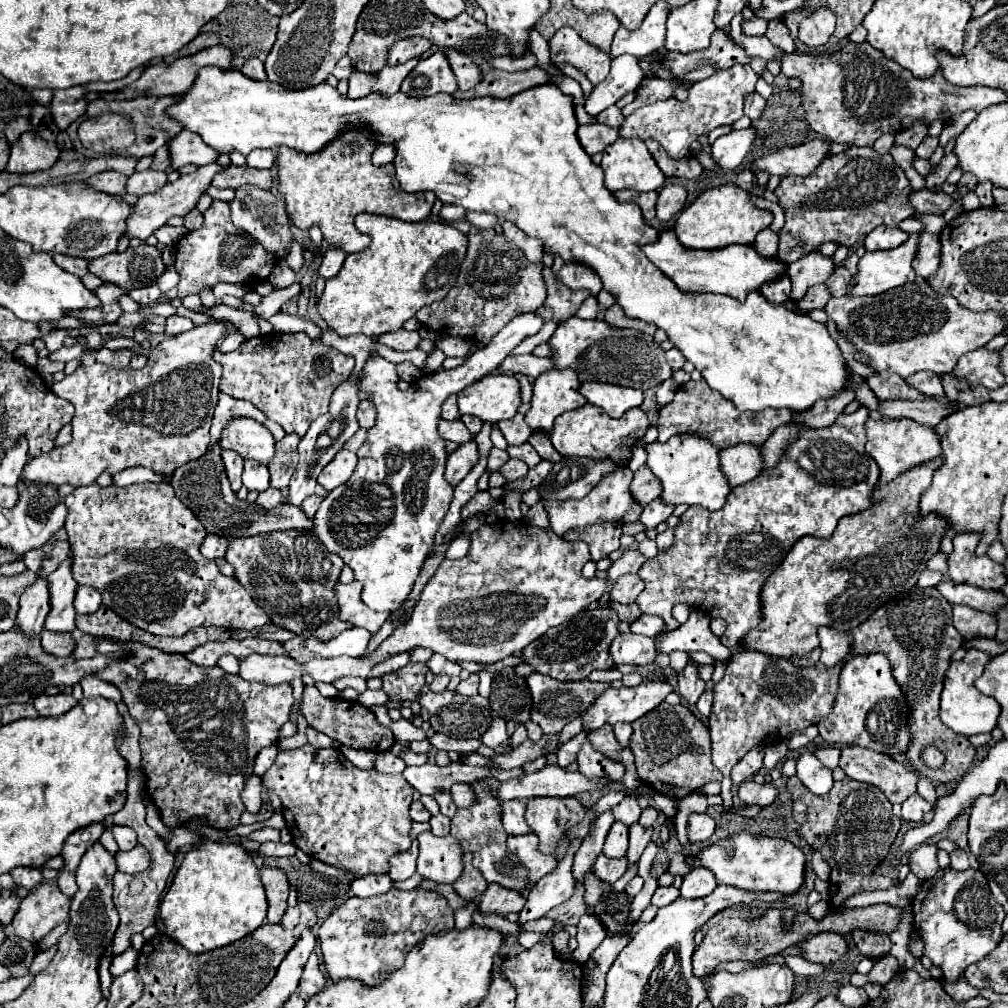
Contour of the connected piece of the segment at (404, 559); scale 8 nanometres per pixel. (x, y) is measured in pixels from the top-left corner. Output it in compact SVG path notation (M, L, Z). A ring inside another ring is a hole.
M522 313L492 337L486 347L470 355L464 365L424 373L418 381L410 383L406 391L400 391L396 385L395 364L382 357L366 361L360 389L372 393L378 421L358 449L358 465L348 483L330 491L314 515L314 533L328 545L328 549L332 549L332 553L340 553L344 563L352 567L356 581L364 585L362 599L370 609L388 613L400 609L400 603L404 603L404 597L412 591L420 565L424 563L424 557L428 557L438 527L448 513L452 501L452 485L444 479L448 451L444 439L438 435L442 403L494 371L520 341L536 335L542 323L544 321L536 317L536 313ZM376 483L386 485L394 497L378 497L376 489L352 489L352 485L368 487Z

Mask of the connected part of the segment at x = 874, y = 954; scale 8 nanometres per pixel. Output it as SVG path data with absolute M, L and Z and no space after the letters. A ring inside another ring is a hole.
M854 931L850 933L860 953L864 953L868 959L878 961L890 953L890 939L886 935L868 933L868 931Z

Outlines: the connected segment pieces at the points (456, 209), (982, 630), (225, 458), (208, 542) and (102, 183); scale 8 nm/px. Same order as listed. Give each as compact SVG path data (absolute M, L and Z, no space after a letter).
M444 205L440 211L443 219L451 221L461 221L465 217L465 209L456 205Z
M956 605L954 607L954 627L964 639L994 637L998 629L998 617L994 613L982 613L972 607Z
M222 451L222 463L228 475L228 481L232 485L234 491L238 491L242 487L242 457L236 451Z
M206 535L206 539L202 541L202 545L200 545L200 553L204 555L204 557L208 557L208 559L218 559L218 557L224 557L224 553L226 553L226 545L228 545L228 541L224 539L224 537L220 537L220 535Z
M104 171L96 177L88 179L88 185L94 187L96 191L110 193L110 195L126 195L126 175L118 171Z

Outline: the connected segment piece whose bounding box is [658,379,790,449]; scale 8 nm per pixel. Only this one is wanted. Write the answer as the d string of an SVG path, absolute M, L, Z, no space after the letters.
M704 379L688 381L682 385L674 399L660 409L658 417L658 441L668 441L676 433L700 433L706 435L718 449L726 449L738 443L764 445L766 439L780 427L790 421L788 409L764 409L764 411L738 411L732 401L720 397L712 391Z

